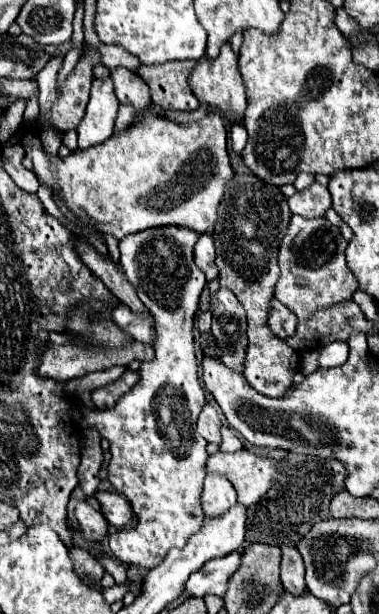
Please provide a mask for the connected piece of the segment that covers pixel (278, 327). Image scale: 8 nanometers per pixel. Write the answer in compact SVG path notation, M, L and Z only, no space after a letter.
M276 299L272 301L272 309L270 309L270 317L268 317L268 327L272 329L272 333L276 337L280 337L282 341L286 341L288 337L294 335L296 331L296 317L294 313L290 313L290 309L286 309L282 303L278 303Z

